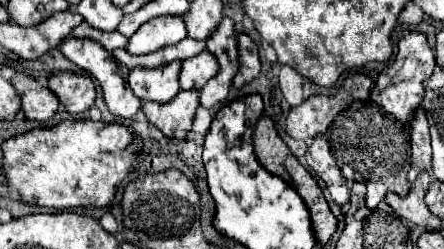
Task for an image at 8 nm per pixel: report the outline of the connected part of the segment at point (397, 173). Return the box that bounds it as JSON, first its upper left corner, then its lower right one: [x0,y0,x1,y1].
[326,101,410,209]

